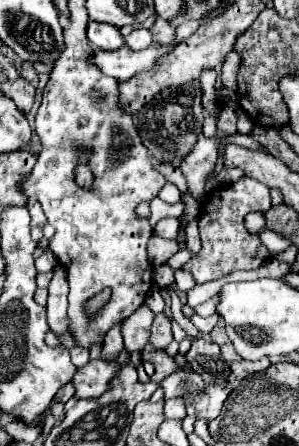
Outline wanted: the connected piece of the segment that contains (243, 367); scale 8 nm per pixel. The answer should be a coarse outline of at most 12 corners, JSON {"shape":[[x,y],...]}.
{"shape":[[269,359],[231,363],[231,371],[245,379],[269,367]]}

